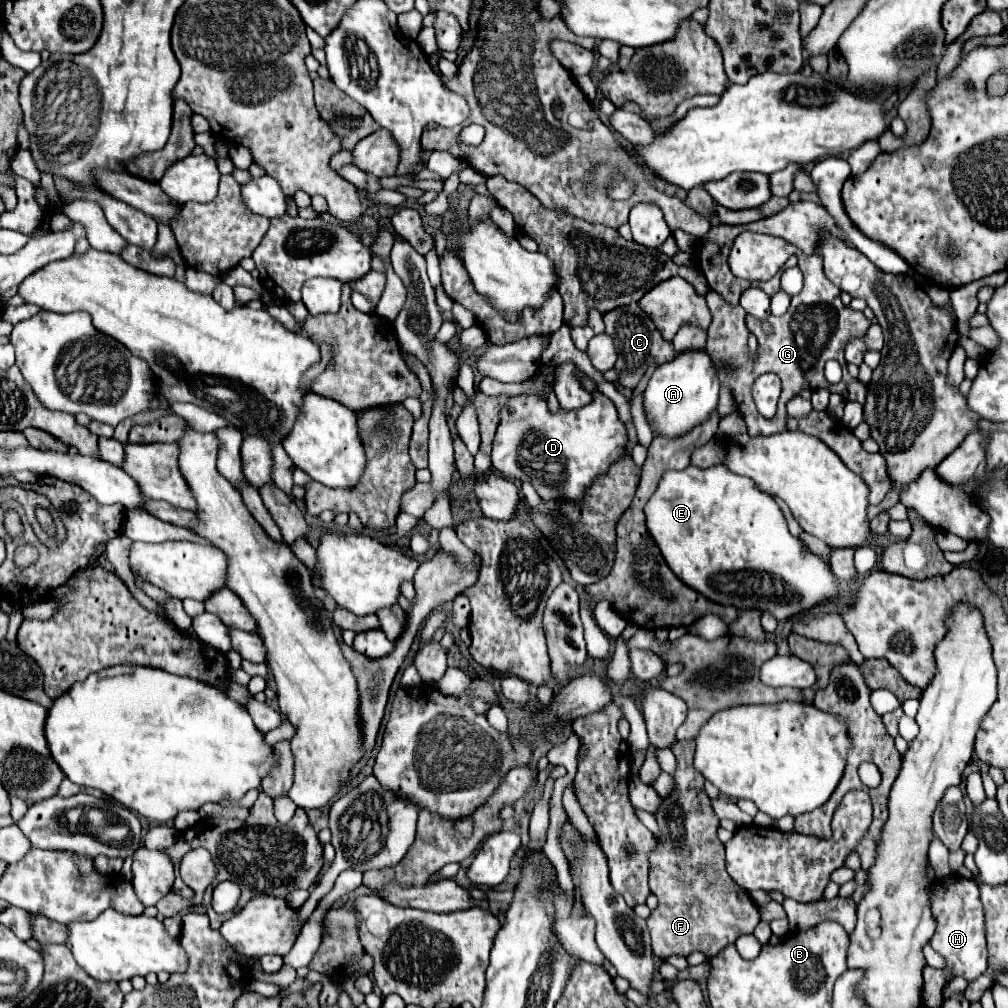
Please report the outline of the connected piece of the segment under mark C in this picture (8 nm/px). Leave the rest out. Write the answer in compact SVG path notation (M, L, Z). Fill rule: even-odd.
M628 305L628 307L612 309L610 313L604 315L604 323L606 323L606 333L614 339L614 345L620 353L618 361L616 361L616 369L620 371L620 377L618 377L616 385L620 389L632 391L640 383L640 379L642 379L642 375L644 375L644 371L648 369L650 363L656 361L658 365L662 365L662 363L670 361L672 357L676 357L674 345L660 337L660 331L656 329L654 321L642 309L638 313L638 307Z

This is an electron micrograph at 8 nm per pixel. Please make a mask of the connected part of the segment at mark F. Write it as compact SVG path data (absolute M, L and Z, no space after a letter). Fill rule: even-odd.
M694 741L672 743L672 753L678 761L676 787L660 801L656 813L660 837L650 853L650 891L658 897L658 907L648 917L652 951L660 959L674 953L686 957L692 951L716 955L740 935L754 931L760 923L758 905L726 873L724 843L716 835L720 819L702 789L702 777L692 765Z

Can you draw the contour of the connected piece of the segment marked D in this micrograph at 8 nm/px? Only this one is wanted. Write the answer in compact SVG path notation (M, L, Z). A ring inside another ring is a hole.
M590 391L592 401L580 409L548 411L548 401L538 395L510 397L500 409L500 423L492 445L492 467L506 477L528 481L544 501L582 501L588 485L626 453L628 435L614 403L600 391Z

